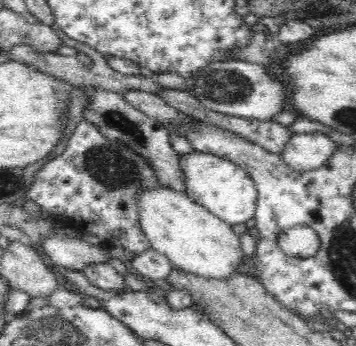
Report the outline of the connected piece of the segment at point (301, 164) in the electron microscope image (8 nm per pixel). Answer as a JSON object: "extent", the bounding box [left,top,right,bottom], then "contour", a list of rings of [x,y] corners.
{"extent":[279,133,338,172],"contour":[[[322,133],[295,134],[279,157],[298,172],[320,168],[336,152],[338,145]]]}

